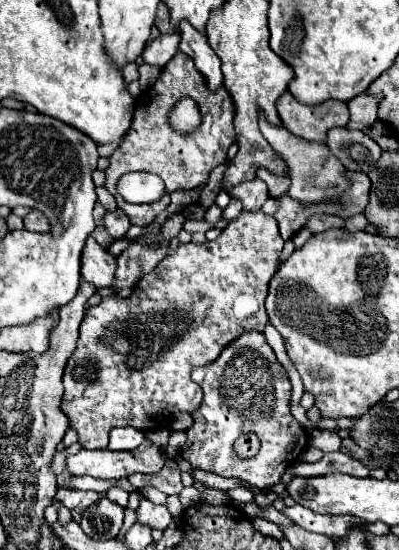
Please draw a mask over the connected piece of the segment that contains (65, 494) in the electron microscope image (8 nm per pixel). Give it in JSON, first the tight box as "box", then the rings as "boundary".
{"box":[57,489,99,523],"boundary":[[[59,489],[57,491],[57,501],[61,505],[65,505],[71,515],[73,515],[73,521],[79,523],[81,519],[81,513],[93,505],[95,501],[99,501],[99,495],[93,493],[93,491],[73,491],[73,489]]]}

